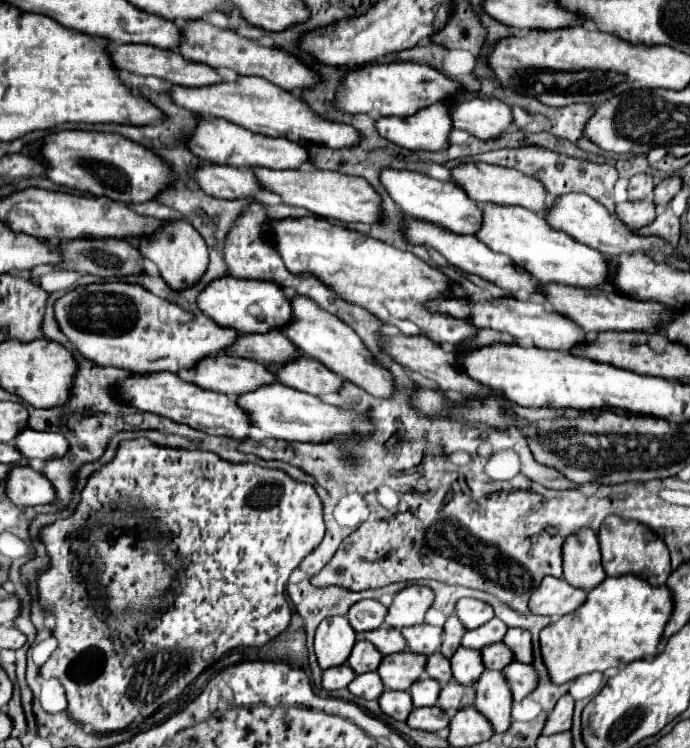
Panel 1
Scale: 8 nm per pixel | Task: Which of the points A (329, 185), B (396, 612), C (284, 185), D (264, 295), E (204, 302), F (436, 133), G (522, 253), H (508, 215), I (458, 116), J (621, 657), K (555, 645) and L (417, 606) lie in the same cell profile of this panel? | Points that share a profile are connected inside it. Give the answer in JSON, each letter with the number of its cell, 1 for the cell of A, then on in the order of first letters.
{"A":1,"B":2,"C":1,"D":3,"E":3,"F":4,"G":5,"H":5,"I":6,"J":7,"K":7,"L":2}

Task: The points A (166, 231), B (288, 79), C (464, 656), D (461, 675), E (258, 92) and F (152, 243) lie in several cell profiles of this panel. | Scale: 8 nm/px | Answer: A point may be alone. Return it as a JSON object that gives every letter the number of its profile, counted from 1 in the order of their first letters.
{"A":1,"B":2,"C":3,"D":3,"E":4,"F":1}

